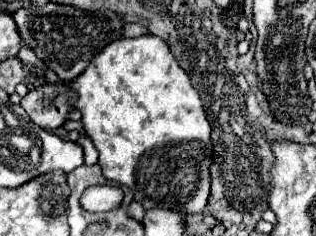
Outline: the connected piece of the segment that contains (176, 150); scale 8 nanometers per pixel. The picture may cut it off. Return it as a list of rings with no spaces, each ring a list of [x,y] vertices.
[[[145,34],[145,36],[137,36],[137,38],[121,38],[121,40],[115,40],[115,42],[107,44],[91,60],[91,66],[87,66],[87,70],[83,74],[79,74],[71,82],[71,88],[73,88],[73,92],[77,92],[77,100],[75,100],[73,106],[81,112],[83,128],[89,134],[89,138],[93,140],[95,148],[99,150],[99,166],[101,166],[105,178],[129,186],[133,190],[133,194],[135,194],[135,200],[141,202],[145,206],[145,210],[149,210],[149,208],[171,208],[171,210],[179,210],[183,214],[189,214],[189,212],[191,214],[193,212],[197,214],[197,212],[203,212],[205,210],[207,198],[209,198],[209,182],[211,182],[211,178],[209,178],[209,164],[211,164],[211,156],[213,156],[211,154],[211,138],[209,138],[211,124],[207,120],[207,114],[203,112],[199,94],[191,86],[189,76],[181,70],[179,62],[175,60],[175,56],[171,54],[171,50],[167,48],[167,44],[161,38],[151,36],[151,34]]]

